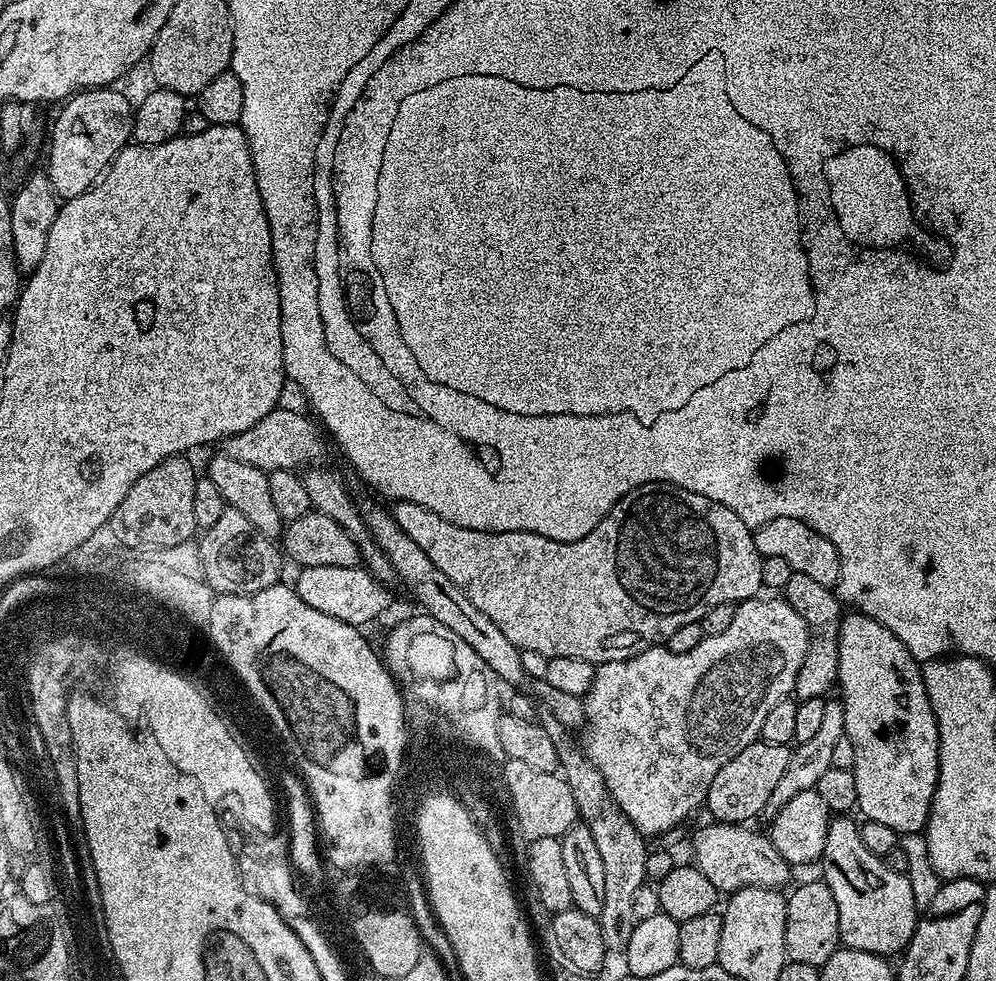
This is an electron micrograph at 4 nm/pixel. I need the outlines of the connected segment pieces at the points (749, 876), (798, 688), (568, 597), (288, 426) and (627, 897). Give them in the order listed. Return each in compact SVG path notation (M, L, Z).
M707 822L692 836L692 856L694 867L702 870L710 882L714 882L717 893L731 894L740 888L762 886L780 888L787 882L791 865L778 854L771 839L760 832L751 832L751 827L742 824L722 824Z
M793 572L790 582L782 589L783 599L787 600L802 618L808 627L808 645L806 658L802 658L802 670L798 670L798 678L794 689L797 701L806 698L827 697L828 692L838 684L838 634L842 619L842 601L832 588L822 586L822 582L814 582L807 574Z
M643 484L634 490L627 492L611 510L608 511L586 534L586 538L578 538L578 542L554 542L550 538L542 538L542 534L530 534L529 532L483 532L482 530L470 530L466 526L454 526L454 522L446 522L446 518L438 518L434 510L426 510L426 506L418 506L414 502L401 500L391 505L390 511L393 518L398 522L398 526L506 634L510 642L514 642L516 648L526 650L538 650L538 654L549 658L554 656L565 656L566 658L582 658L592 665L605 664L611 660L626 660L637 650L643 649L645 645L660 646L678 630L687 624L694 624L700 621L714 606L723 604L739 604L742 600L750 600L761 595L764 583L762 582L762 557L758 549L754 546L752 537L753 529L748 527L734 510L706 498L702 494L694 494L690 490L676 488L672 484Z
M277 406L270 414L266 414L266 418L262 418L262 422L254 422L250 430L227 436L222 442L223 455L238 458L238 462L246 462L246 466L258 466L266 473L283 468L303 470L322 461L324 440L316 430L313 417L284 407Z
M545 711L538 722L544 727L546 734L550 734L550 742L554 742L556 759L565 782L574 794L579 819L590 830L594 843L598 845L598 855L602 857L602 871L606 873L606 898L602 898L602 910L598 919L604 941L610 950L623 950L628 945L632 925L637 921L634 914L634 894L646 882L649 845L644 845L647 844L645 836L626 818L626 814L622 814L598 768L577 745L576 748L572 745L573 733L567 725L560 724L558 718L554 718L554 714L549 711Z

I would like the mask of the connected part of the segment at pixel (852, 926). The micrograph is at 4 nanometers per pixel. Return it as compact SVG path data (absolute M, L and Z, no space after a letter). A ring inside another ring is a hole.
M840 814L829 819L826 830L826 850L822 857L824 873L822 879L830 886L830 894L834 894L834 902L838 902L838 926L840 927L840 943L843 947L858 951L868 951L870 954L892 958L892 955L903 953L916 932L918 907L914 891L907 875L890 870L883 858L870 854L866 846L862 846L860 824L852 821L848 814Z

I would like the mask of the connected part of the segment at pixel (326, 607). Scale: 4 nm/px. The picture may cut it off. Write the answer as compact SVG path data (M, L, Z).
M314 566L300 568L297 573L294 587L298 598L302 598L306 606L314 606L314 610L322 610L322 614L330 614L330 618L338 618L347 624L365 626L375 616L382 615L392 600L391 594L384 589L387 587L375 580L362 566Z

